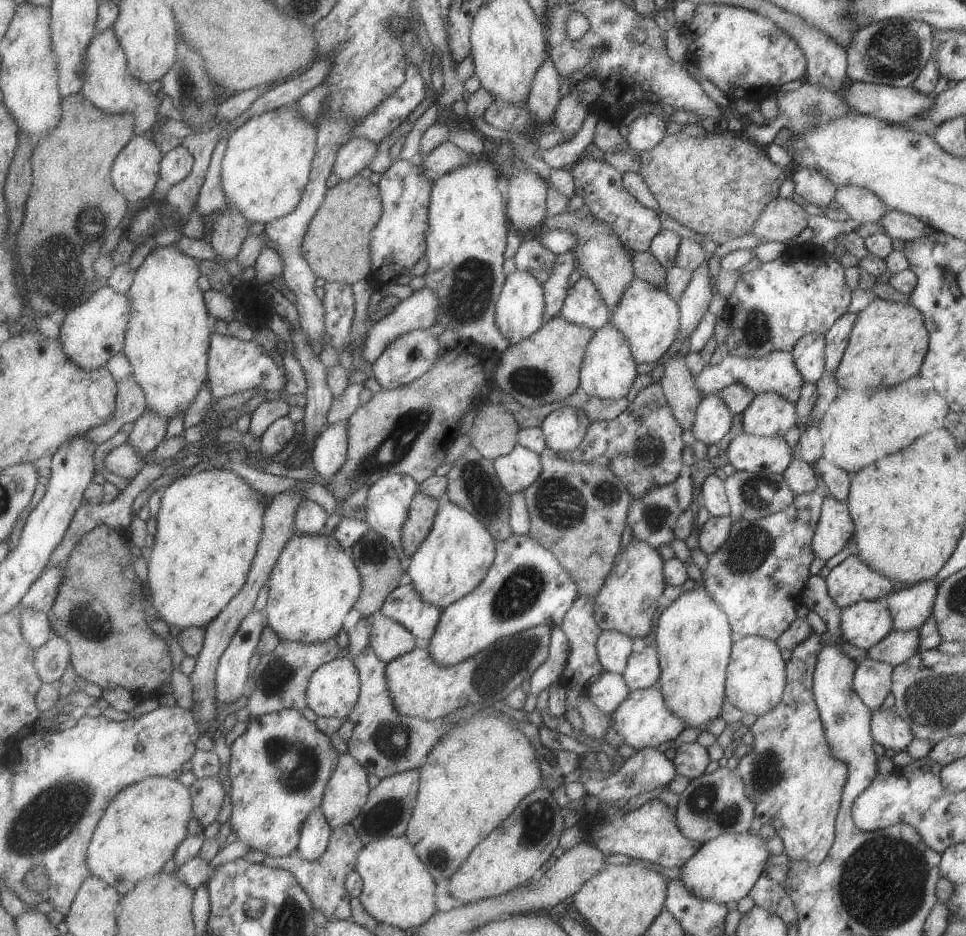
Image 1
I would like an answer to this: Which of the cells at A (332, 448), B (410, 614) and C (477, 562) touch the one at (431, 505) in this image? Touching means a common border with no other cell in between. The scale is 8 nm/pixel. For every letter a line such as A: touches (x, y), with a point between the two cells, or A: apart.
A: apart
B: apart
C: touches (429, 533)

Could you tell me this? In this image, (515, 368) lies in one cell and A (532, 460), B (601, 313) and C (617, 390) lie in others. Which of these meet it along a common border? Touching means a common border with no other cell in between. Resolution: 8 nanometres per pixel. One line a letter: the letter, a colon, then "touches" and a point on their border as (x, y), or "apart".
A: apart
B: touches (576, 323)
C: touches (581, 360)

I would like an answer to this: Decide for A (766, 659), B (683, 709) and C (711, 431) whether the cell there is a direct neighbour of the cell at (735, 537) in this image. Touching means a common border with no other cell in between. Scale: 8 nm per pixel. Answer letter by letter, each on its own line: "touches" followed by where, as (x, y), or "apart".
A: touches (755, 635)
B: touches (720, 609)
C: apart

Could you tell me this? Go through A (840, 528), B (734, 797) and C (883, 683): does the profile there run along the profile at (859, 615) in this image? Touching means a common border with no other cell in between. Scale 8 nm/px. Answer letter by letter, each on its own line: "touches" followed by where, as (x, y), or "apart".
A: apart
B: apart
C: touches (854, 645)

